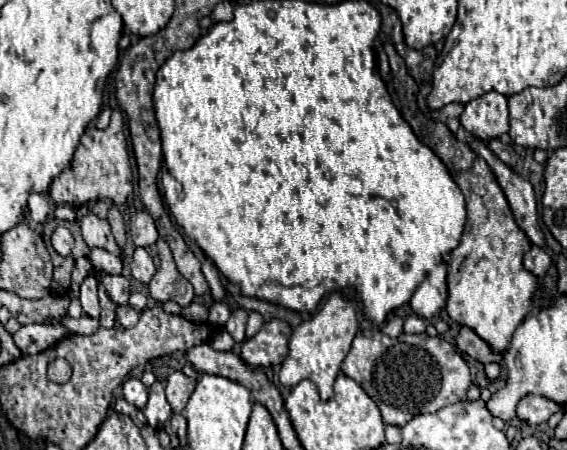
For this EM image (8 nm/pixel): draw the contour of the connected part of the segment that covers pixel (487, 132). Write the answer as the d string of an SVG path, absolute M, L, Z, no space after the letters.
M487 92L465 104L461 126L479 140L499 138L509 130L507 98L497 92Z

